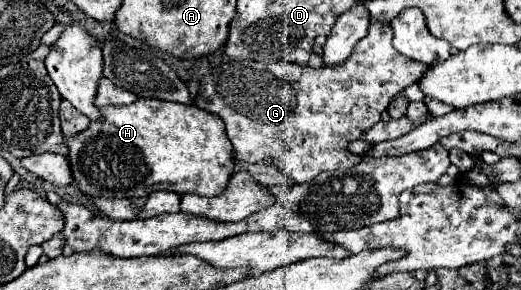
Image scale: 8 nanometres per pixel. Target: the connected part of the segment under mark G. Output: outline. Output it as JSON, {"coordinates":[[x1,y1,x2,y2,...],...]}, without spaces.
{"coordinates":[[371,23,369,25,369,33,367,37,363,37,353,53,349,55,347,61,343,61,341,65,337,67,321,67,321,69,313,69,309,65,305,67,299,67,297,63,283,63,283,61,277,61,277,63,259,63,259,61,227,61,219,67,215,67,215,73,209,73,201,79,201,91,197,95,197,101,195,105,207,113,213,113,213,115,219,115,223,121,225,121,225,127,227,127,227,137,229,141,233,143,235,147,235,159,243,161,243,163,263,163,263,165,277,165,279,171,287,173,289,177,293,177,295,183,305,183,305,181,311,181,315,179,321,171,335,171,335,169,351,169,355,167,361,157,359,155,353,155,349,151,349,143,351,141,357,141,361,139,361,135,365,131,369,131,379,119,381,119,381,113,389,107,389,101,399,95,405,87,417,83,421,79,421,75,425,75,425,71,429,69,429,65,423,65,423,63,415,63,403,55,399,55,399,51,395,51,395,47,391,45,391,39,393,39,393,31,391,31,391,25,389,23]]}

